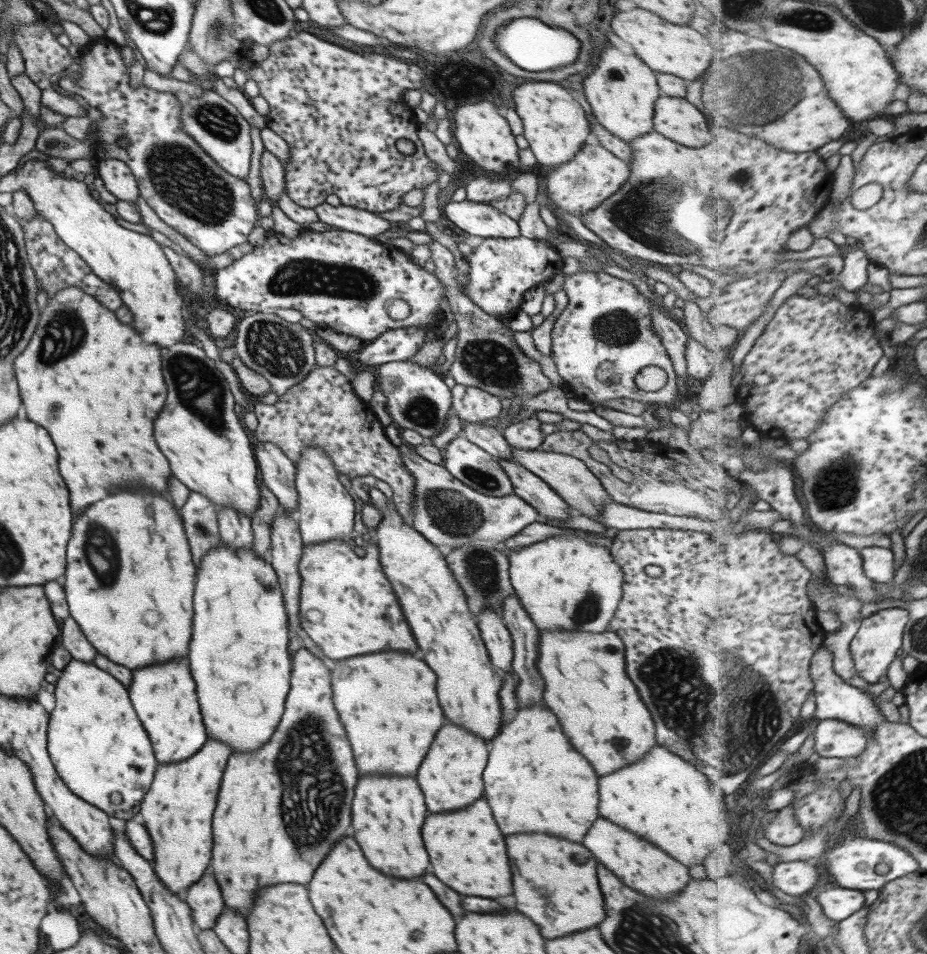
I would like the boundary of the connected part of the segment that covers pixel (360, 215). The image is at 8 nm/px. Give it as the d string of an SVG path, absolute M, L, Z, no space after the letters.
M325 201L314 206L311 210L317 213L318 220L332 228L354 232L367 238L373 238L376 234L381 234L389 228L389 221L379 217L379 214L370 213L368 210L345 205L335 207Z

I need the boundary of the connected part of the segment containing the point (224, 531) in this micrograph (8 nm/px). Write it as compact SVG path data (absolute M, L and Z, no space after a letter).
M221 506L216 511L216 522L218 523L220 542L223 542L225 546L229 546L231 550L252 548L250 518L245 514L237 514L231 510L231 506Z

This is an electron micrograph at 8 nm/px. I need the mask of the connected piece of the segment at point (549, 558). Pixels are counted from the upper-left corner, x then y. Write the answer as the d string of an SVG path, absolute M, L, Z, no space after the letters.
M610 527L600 533L583 531L553 536L517 551L505 551L510 585L537 630L581 630L597 634L609 626L621 600L623 574L611 558L609 548L587 542L587 533L613 537L615 532L617 529Z

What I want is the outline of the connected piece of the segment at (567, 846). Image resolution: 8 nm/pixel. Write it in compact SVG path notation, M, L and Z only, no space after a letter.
M515 834L505 838L511 864L515 910L525 914L543 938L561 938L601 924L603 898L595 878L595 858L579 844L545 834Z

